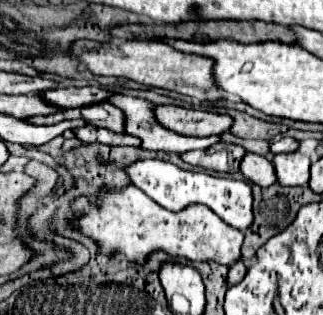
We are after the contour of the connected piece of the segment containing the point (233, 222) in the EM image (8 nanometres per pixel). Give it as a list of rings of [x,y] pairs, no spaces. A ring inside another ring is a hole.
[[[141,160],[135,162],[127,168],[127,174],[131,182],[143,190],[151,200],[155,200],[159,206],[179,212],[187,208],[187,204],[205,204],[209,206],[221,220],[225,220],[229,226],[235,226],[239,230],[247,230],[253,222],[253,196],[251,196],[251,186],[241,180],[231,180],[231,178],[219,178],[211,176],[207,172],[189,172],[181,170],[171,162],[163,160]]]

